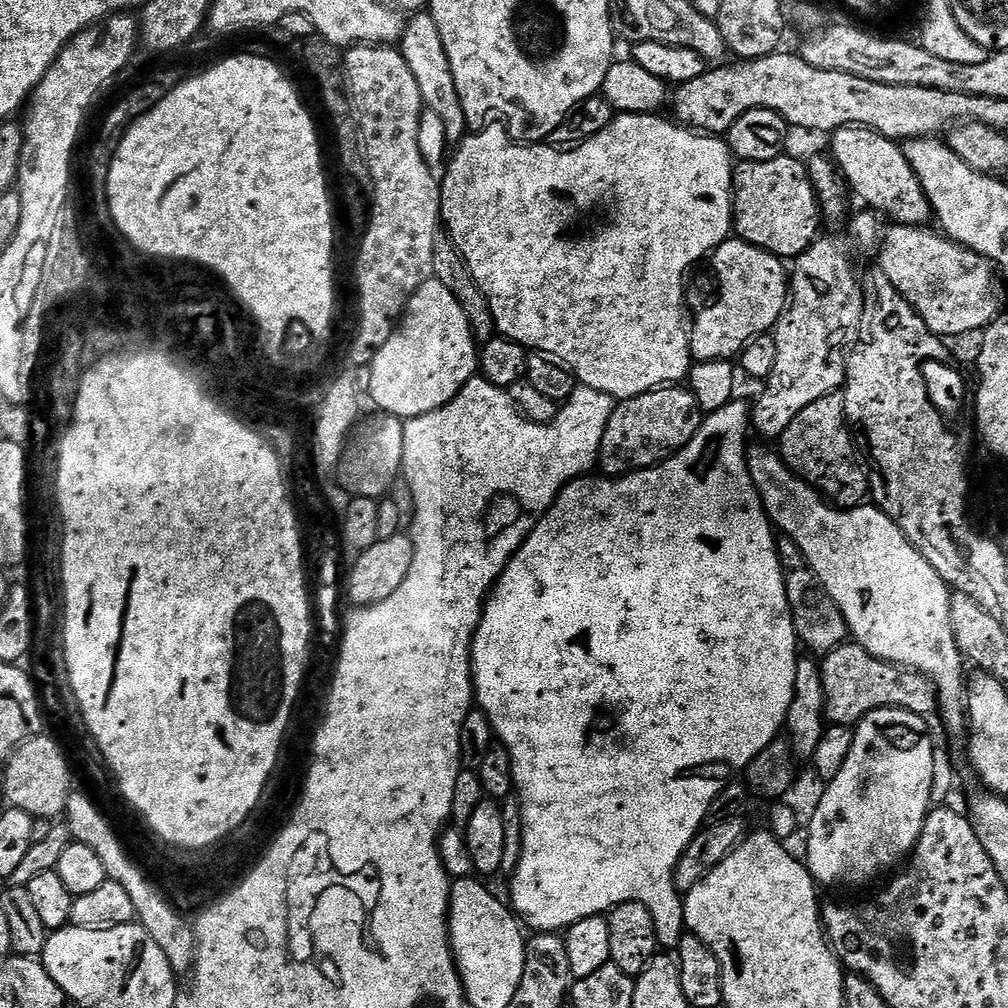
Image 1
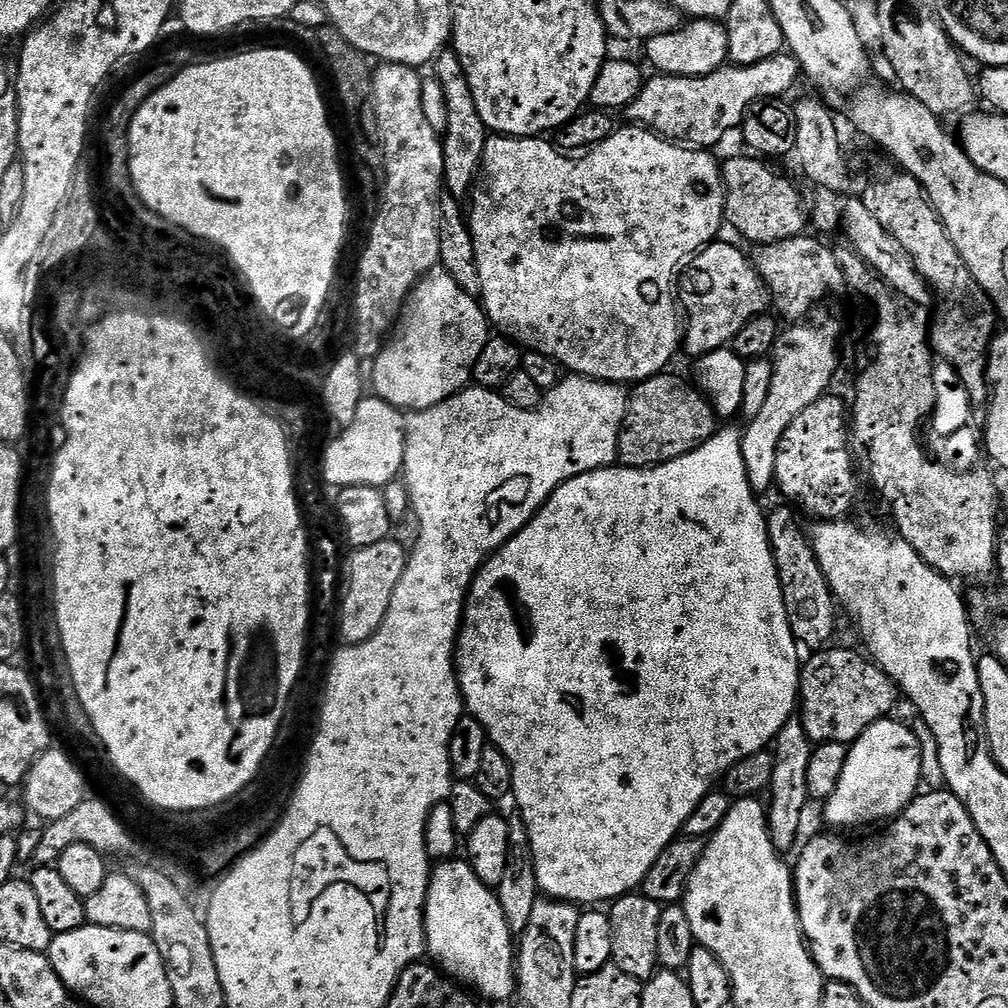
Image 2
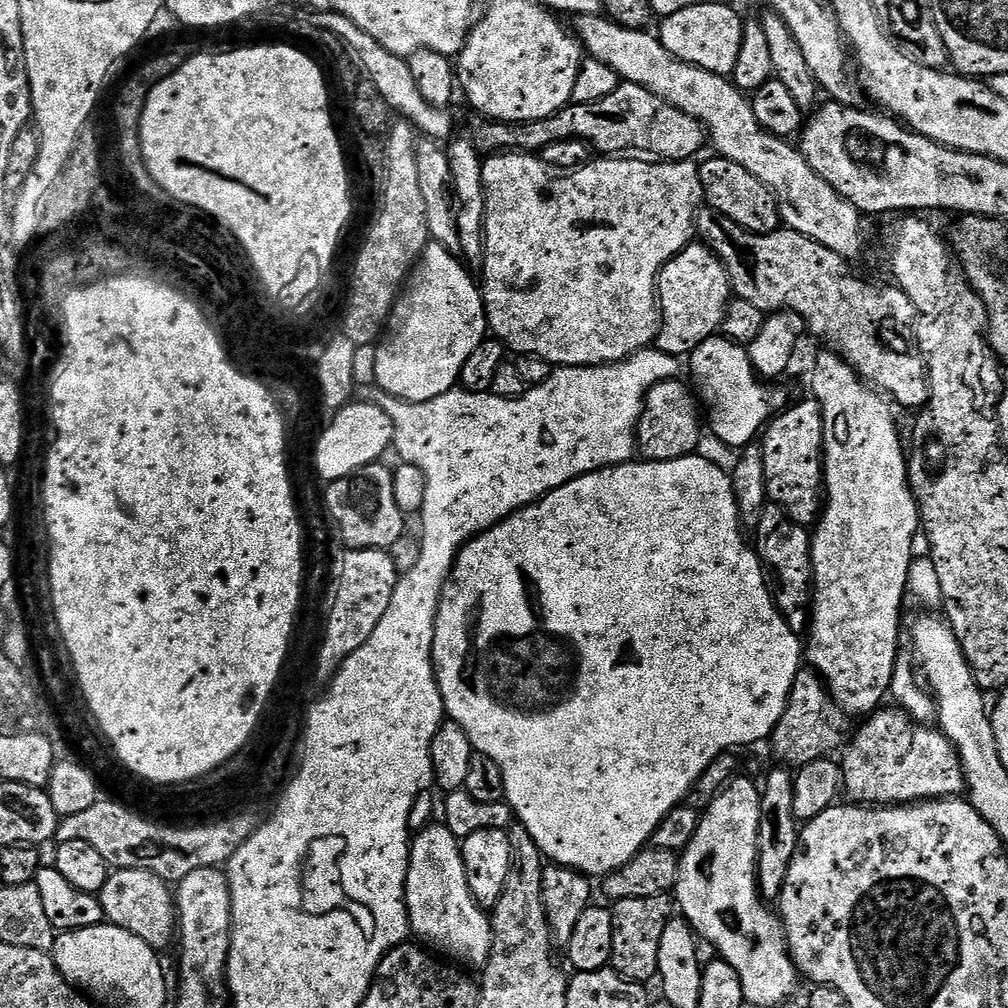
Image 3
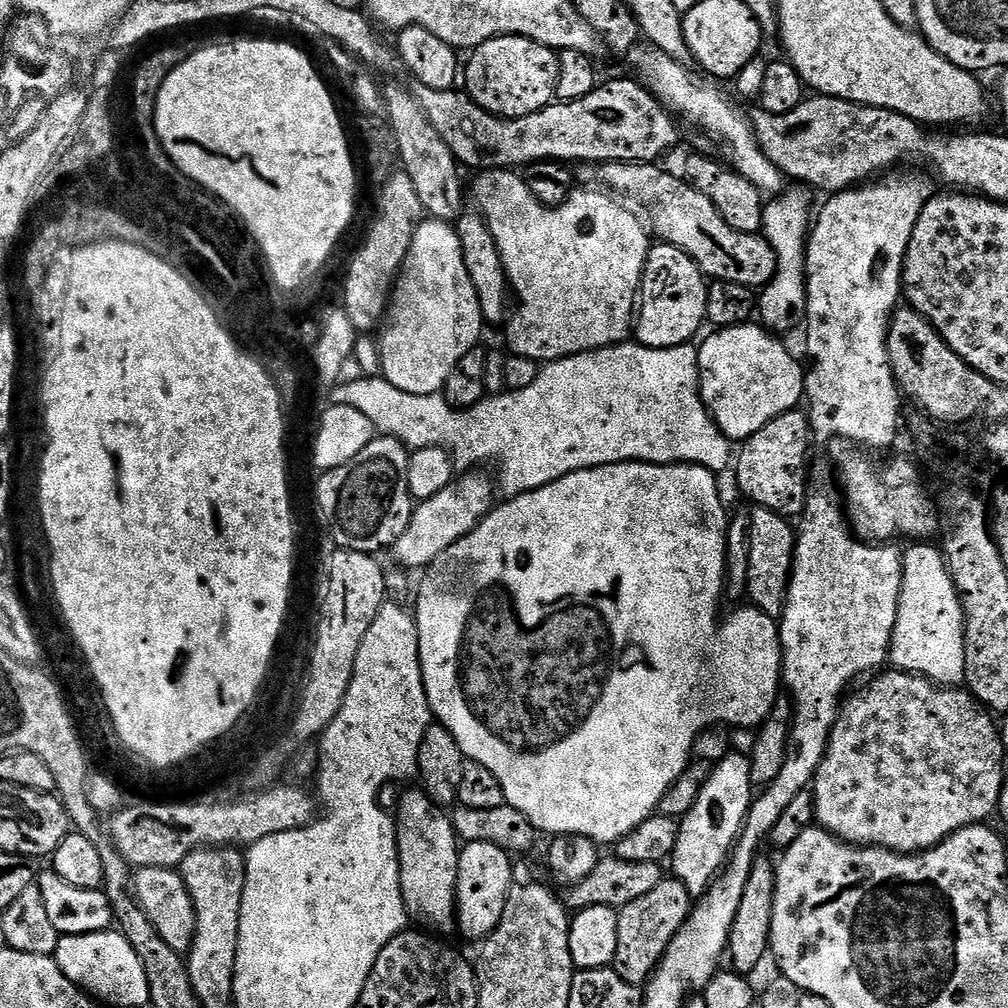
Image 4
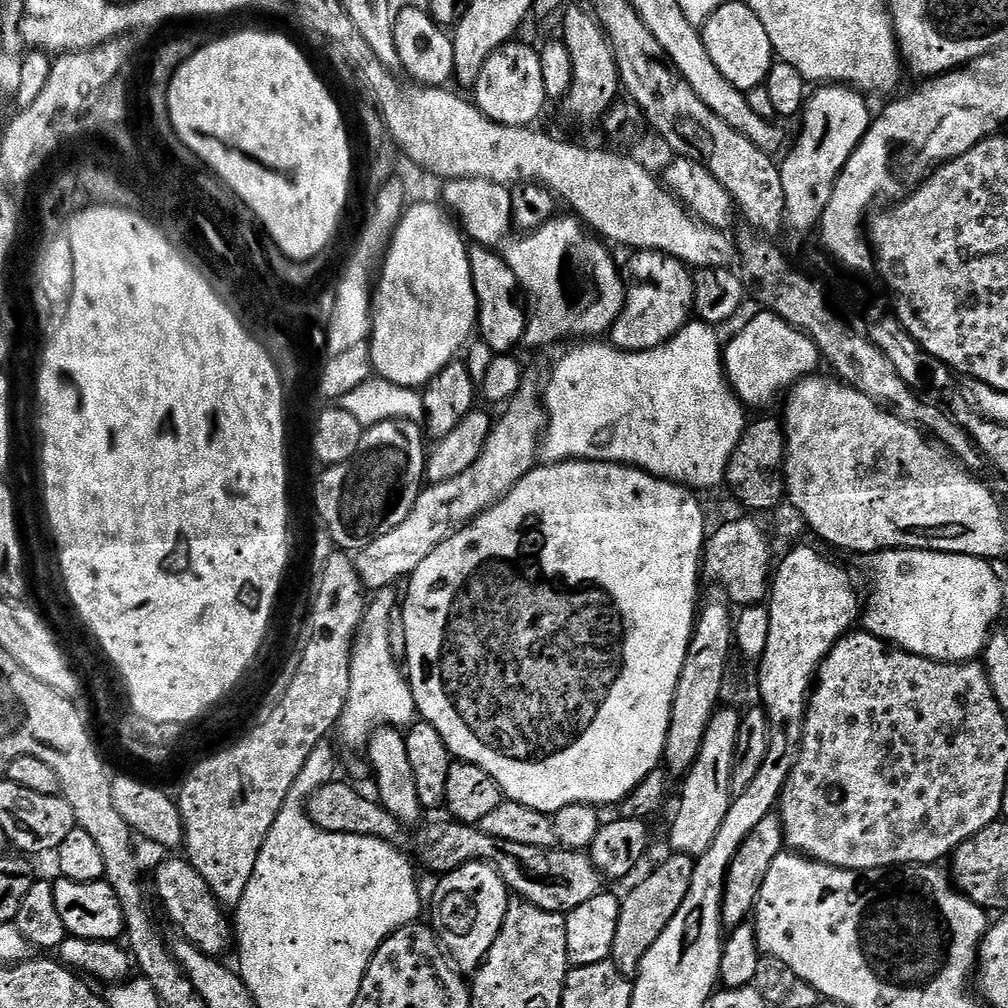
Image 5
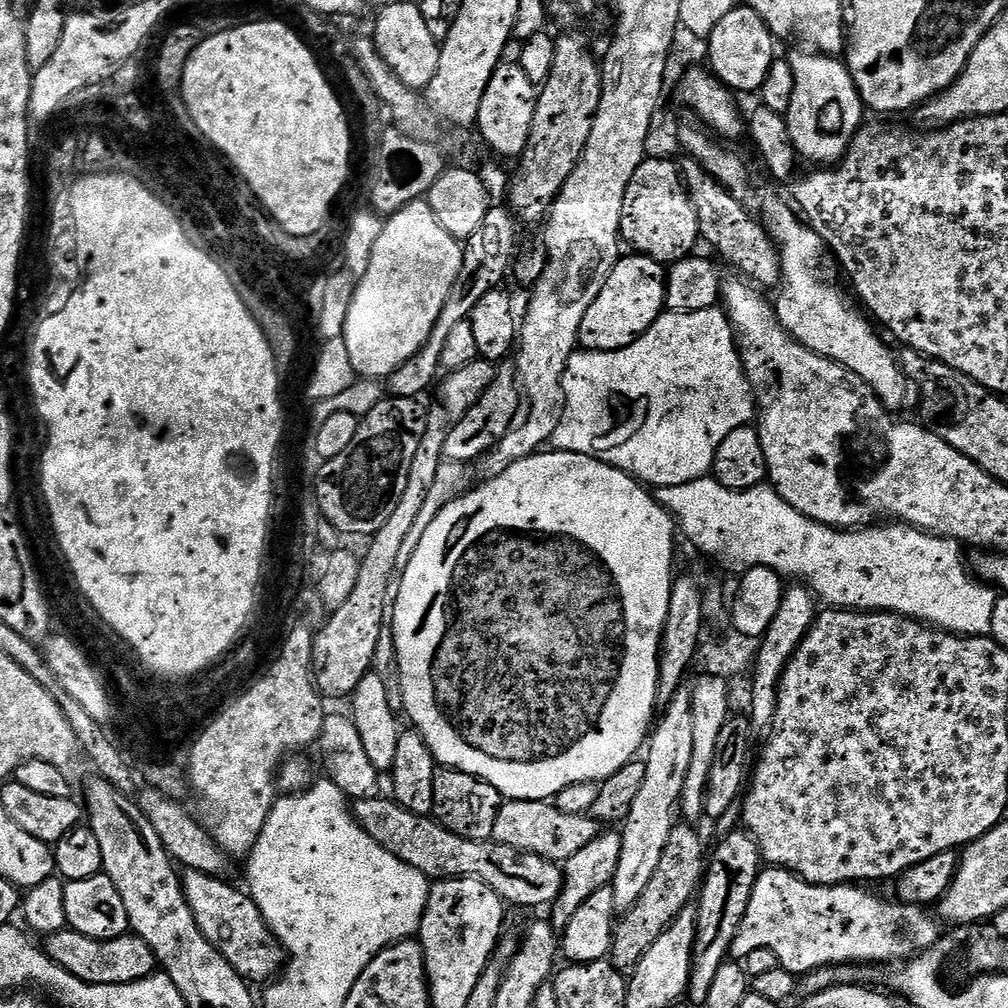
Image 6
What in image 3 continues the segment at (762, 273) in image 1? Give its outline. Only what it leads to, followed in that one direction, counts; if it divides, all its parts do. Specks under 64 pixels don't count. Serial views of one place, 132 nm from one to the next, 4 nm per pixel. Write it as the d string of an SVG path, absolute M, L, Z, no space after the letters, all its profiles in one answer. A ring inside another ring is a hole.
M703 242L688 244L660 271L658 281L658 303L660 305L660 333L656 335L655 347L677 358L687 357L702 342L713 339L721 331L724 312L730 299L730 281L728 270L712 249Z

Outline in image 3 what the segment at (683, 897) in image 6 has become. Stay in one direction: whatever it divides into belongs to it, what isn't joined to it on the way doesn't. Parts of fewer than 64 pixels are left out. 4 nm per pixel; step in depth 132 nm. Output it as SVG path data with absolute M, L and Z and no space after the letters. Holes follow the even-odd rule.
M671 895L654 898L626 898L611 905L614 942L610 966L618 975L635 984L647 985L648 980L655 981L658 976L658 958L662 946L662 934L674 916L674 900Z

